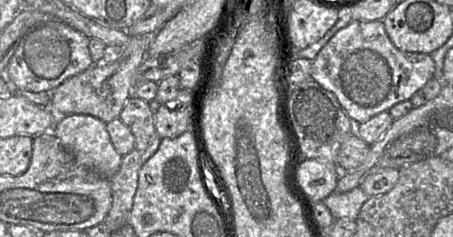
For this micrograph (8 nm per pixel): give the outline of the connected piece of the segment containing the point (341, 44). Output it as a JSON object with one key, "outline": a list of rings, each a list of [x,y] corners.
{"outline":[[[352,20],[340,29],[320,50],[312,61],[310,77],[324,89],[332,92],[347,116],[357,124],[368,121],[371,117],[389,111],[395,104],[410,100],[435,73],[435,63],[429,54],[403,52],[390,40],[383,20]]]}

